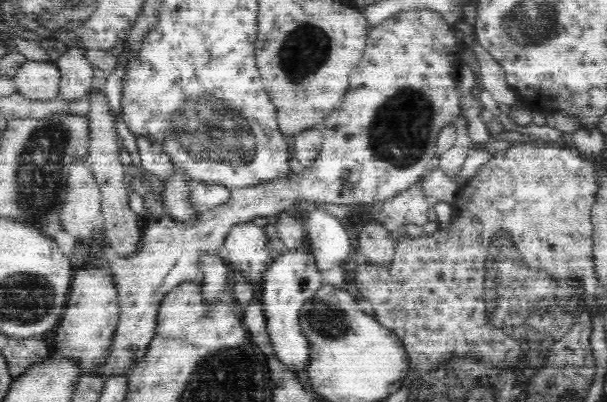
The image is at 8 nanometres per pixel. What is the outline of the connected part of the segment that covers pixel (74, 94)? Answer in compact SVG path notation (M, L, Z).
M80 44L66 45L55 62L60 72L58 99L80 100L91 90L94 67L84 53L86 48Z

